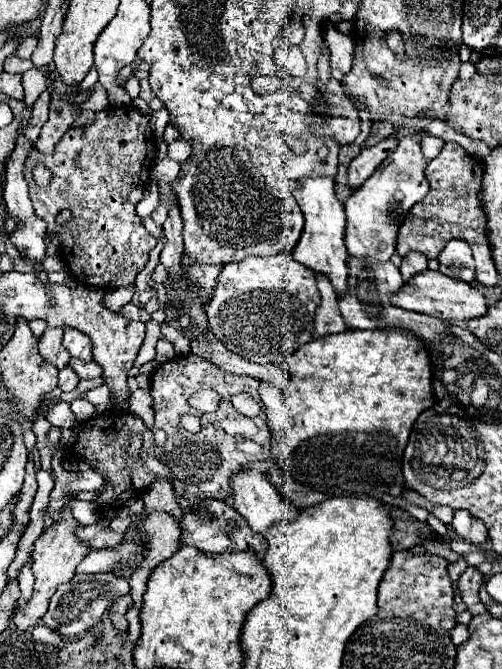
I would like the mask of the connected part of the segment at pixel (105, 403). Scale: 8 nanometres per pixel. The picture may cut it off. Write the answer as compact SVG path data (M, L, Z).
M100 385L88 393L84 393L84 399L90 401L96 409L96 417L100 417L102 413L106 415L108 411L112 411L112 403L110 403L110 391L106 385Z

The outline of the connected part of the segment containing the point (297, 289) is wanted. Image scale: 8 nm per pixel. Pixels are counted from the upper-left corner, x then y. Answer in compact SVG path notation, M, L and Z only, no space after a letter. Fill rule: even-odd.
M272 255L272 257L248 257L240 263L230 263L222 267L222 273L216 279L216 289L212 299L204 305L208 315L210 331L234 353L246 357L254 363L278 363L288 353L296 353L302 345L314 339L314 315L320 305L320 291L316 287L316 273L304 267L302 263L290 259L288 255Z

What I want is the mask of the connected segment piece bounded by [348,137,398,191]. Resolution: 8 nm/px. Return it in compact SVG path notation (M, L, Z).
M388 137L372 147L362 147L362 151L352 159L348 167L348 189L356 191L374 173L378 163L382 163L382 159L394 151L394 143L398 143L396 137Z

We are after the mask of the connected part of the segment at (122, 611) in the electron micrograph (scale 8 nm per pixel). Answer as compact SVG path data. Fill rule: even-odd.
M124 595L124 597L118 597L110 609L108 609L108 615L110 615L110 621L116 629L122 629L126 631L128 629L128 621L126 621L126 611L128 611L128 605L130 605L130 595Z

